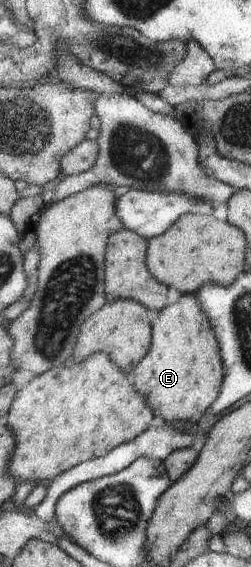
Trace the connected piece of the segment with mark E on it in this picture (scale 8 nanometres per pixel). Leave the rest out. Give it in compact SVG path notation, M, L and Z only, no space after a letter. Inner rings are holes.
M188 293L180 301L154 315L153 354L141 362L133 374L135 387L147 396L148 404L153 408L159 421L183 422L183 420L199 420L207 416L211 405L219 397L223 386L223 356L220 355L220 344L213 331L207 312L195 293Z

